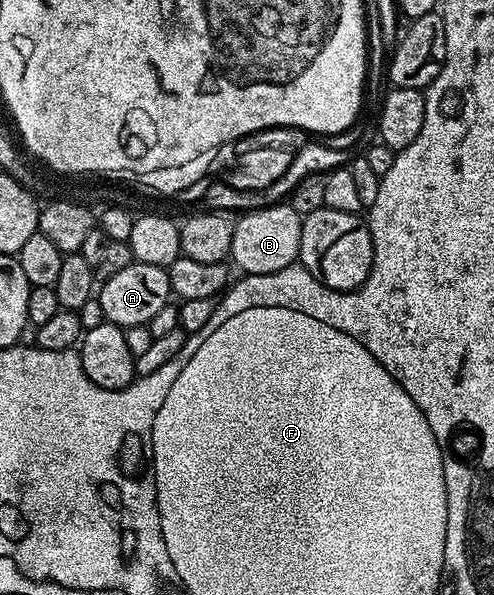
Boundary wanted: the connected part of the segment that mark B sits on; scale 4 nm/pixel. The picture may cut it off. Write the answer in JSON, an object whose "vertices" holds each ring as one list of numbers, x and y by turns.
{"vertices":[[279,202,271,204,268,208,256,208,246,210,236,219,236,230,232,234,232,246,229,259,239,268,239,273,247,276,259,276,260,274,272,274,288,267,298,260,300,250,300,234,302,233,302,217,296,210,290,208,289,203]]}

